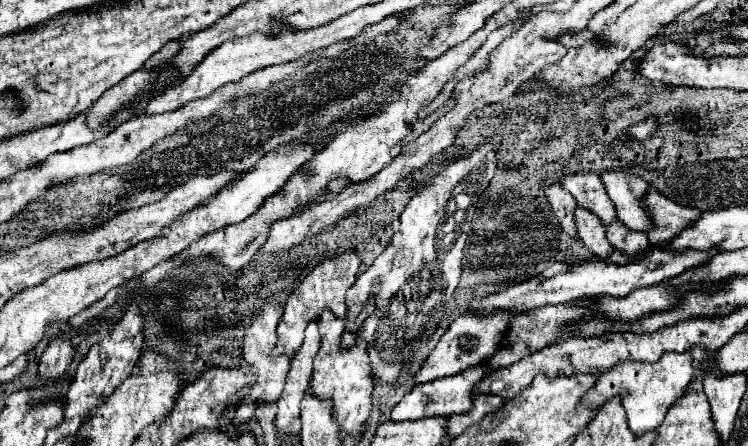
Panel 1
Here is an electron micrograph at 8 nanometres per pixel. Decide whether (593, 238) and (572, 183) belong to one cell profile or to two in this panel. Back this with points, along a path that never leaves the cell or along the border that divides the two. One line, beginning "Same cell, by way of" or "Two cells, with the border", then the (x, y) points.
Two cells, with the border (577, 206), (584, 207), (595, 213), (604, 223), (604, 226), (606, 226)

